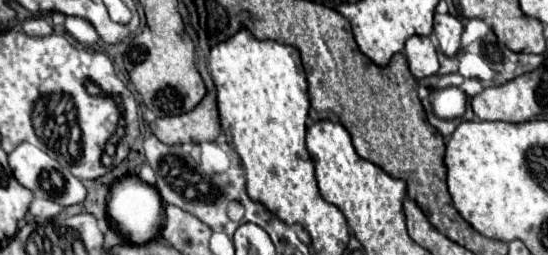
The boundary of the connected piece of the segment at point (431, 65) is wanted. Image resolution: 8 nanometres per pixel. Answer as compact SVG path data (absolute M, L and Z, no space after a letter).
M409 37L405 43L405 57L409 63L409 71L415 79L425 79L439 71L437 51L429 37Z

